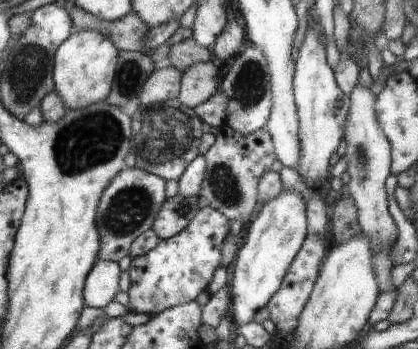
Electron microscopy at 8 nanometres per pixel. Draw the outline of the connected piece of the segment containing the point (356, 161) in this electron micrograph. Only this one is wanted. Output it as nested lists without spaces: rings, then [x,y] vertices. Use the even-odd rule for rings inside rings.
[[[358,82],[356,86],[351,90],[351,94],[349,94],[348,98],[351,100],[351,110],[348,117],[348,122],[345,124],[345,146],[347,150],[345,150],[345,161],[347,166],[346,172],[349,174],[351,178],[349,178],[349,184],[347,185],[348,195],[351,199],[354,200],[357,211],[359,211],[360,216],[360,224],[363,234],[365,234],[369,241],[372,243],[372,250],[374,254],[376,254],[376,261],[374,262],[374,266],[376,267],[376,274],[380,275],[380,282],[382,283],[382,292],[385,290],[389,291],[397,291],[398,287],[391,284],[391,269],[396,270],[397,268],[394,266],[391,256],[388,254],[389,248],[391,248],[391,244],[397,240],[398,230],[397,225],[393,221],[391,214],[389,214],[388,210],[388,201],[385,191],[385,183],[387,178],[390,176],[390,165],[392,162],[391,157],[391,148],[389,140],[385,137],[383,130],[378,122],[378,117],[376,114],[376,99],[378,96],[375,96],[374,92],[369,88],[363,88],[363,86],[359,85]]]

